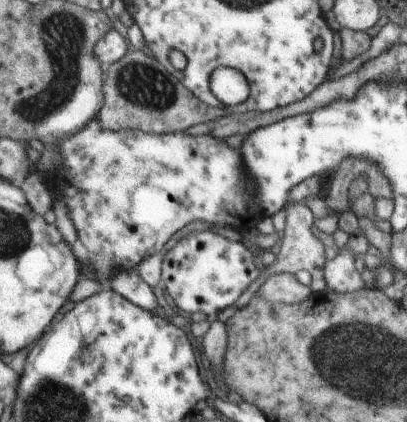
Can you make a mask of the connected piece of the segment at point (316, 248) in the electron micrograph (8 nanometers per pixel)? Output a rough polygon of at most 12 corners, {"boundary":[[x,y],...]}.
{"boundary":[[286,200],[272,265],[232,303],[241,308],[274,273],[306,271],[312,293],[327,289],[324,247],[303,201]]}

